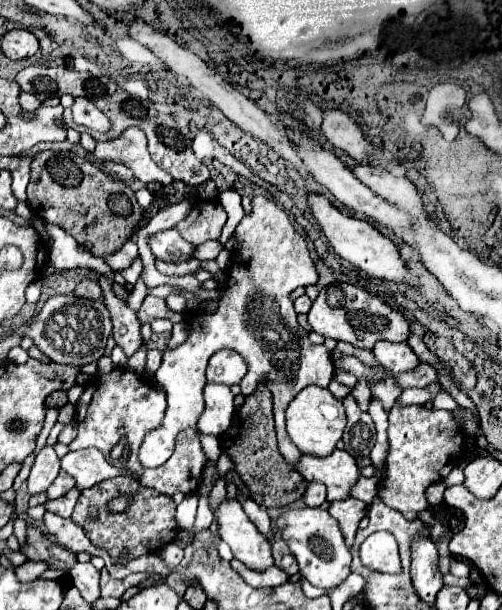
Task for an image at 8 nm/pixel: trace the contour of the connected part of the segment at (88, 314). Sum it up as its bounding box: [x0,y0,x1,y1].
[18,295,112,365]

